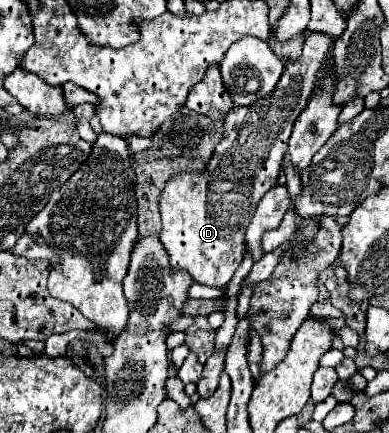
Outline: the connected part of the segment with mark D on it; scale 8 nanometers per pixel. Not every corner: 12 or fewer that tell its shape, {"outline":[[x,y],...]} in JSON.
{"outline":[[307,32],[273,92],[225,116],[205,172],[167,182],[171,270],[211,288],[255,206],[333,42]]}

